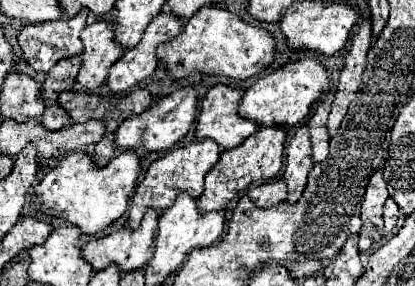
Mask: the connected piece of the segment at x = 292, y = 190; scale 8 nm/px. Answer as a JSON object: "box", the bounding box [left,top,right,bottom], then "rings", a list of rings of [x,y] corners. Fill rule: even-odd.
{"box":[283,132,313,204],"rings":[[[295,132],[287,148],[287,166],[283,170],[283,180],[287,184],[287,202],[295,204],[307,184],[307,176],[313,168],[309,132]]]}

